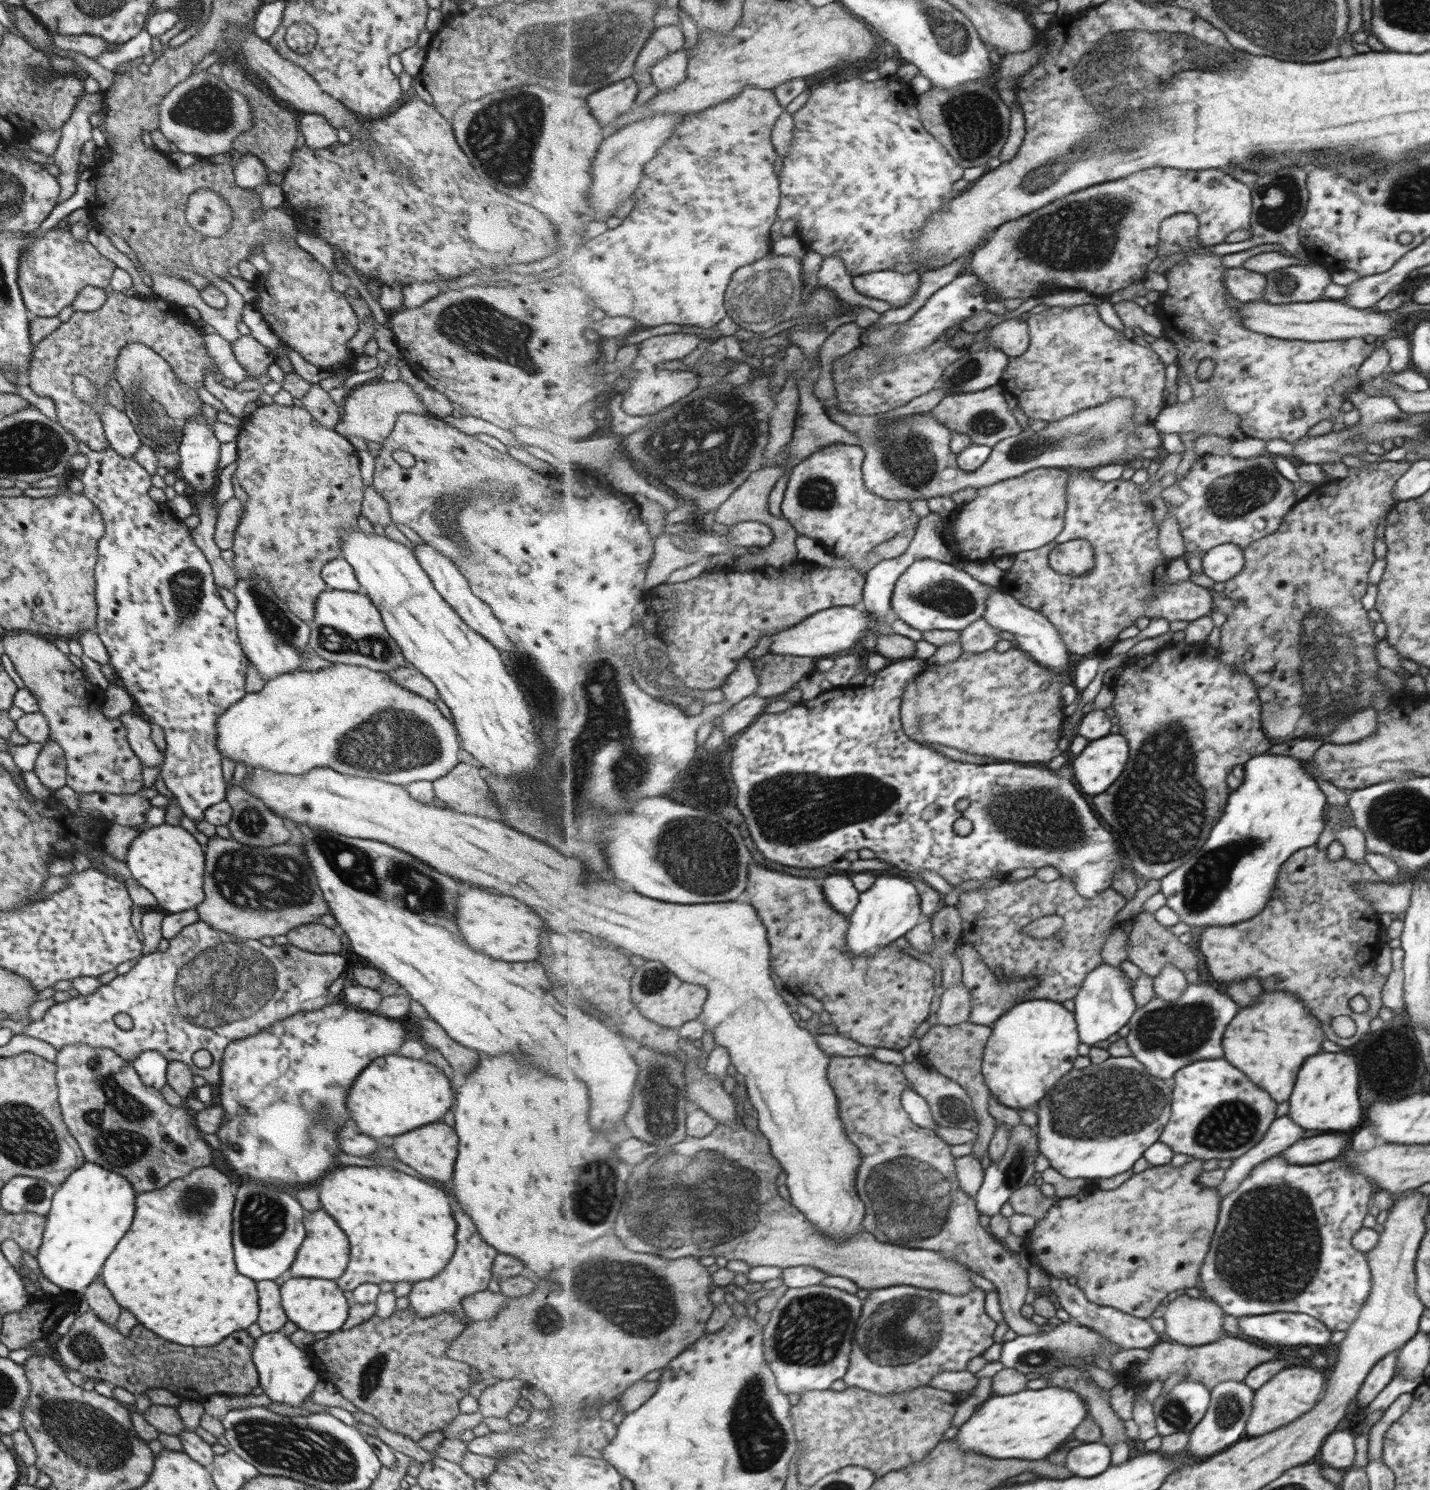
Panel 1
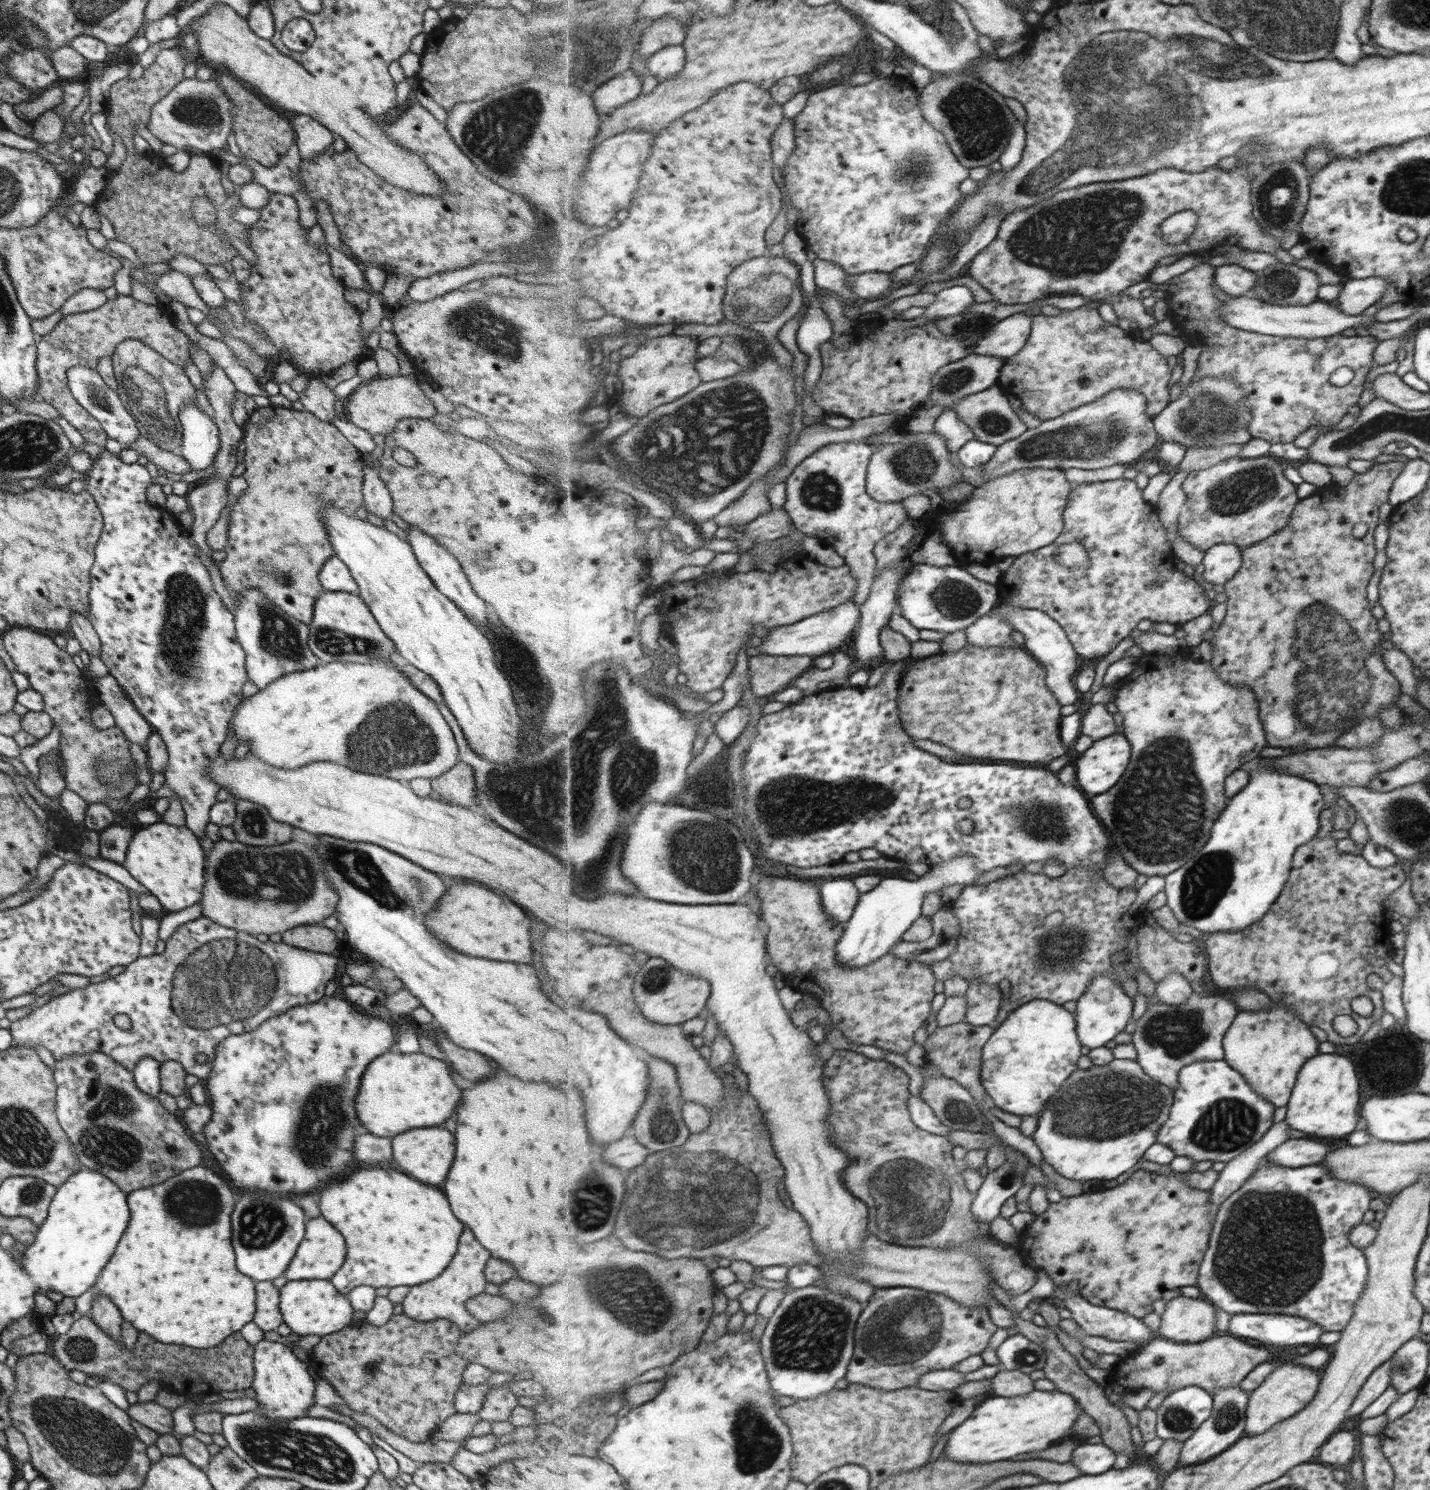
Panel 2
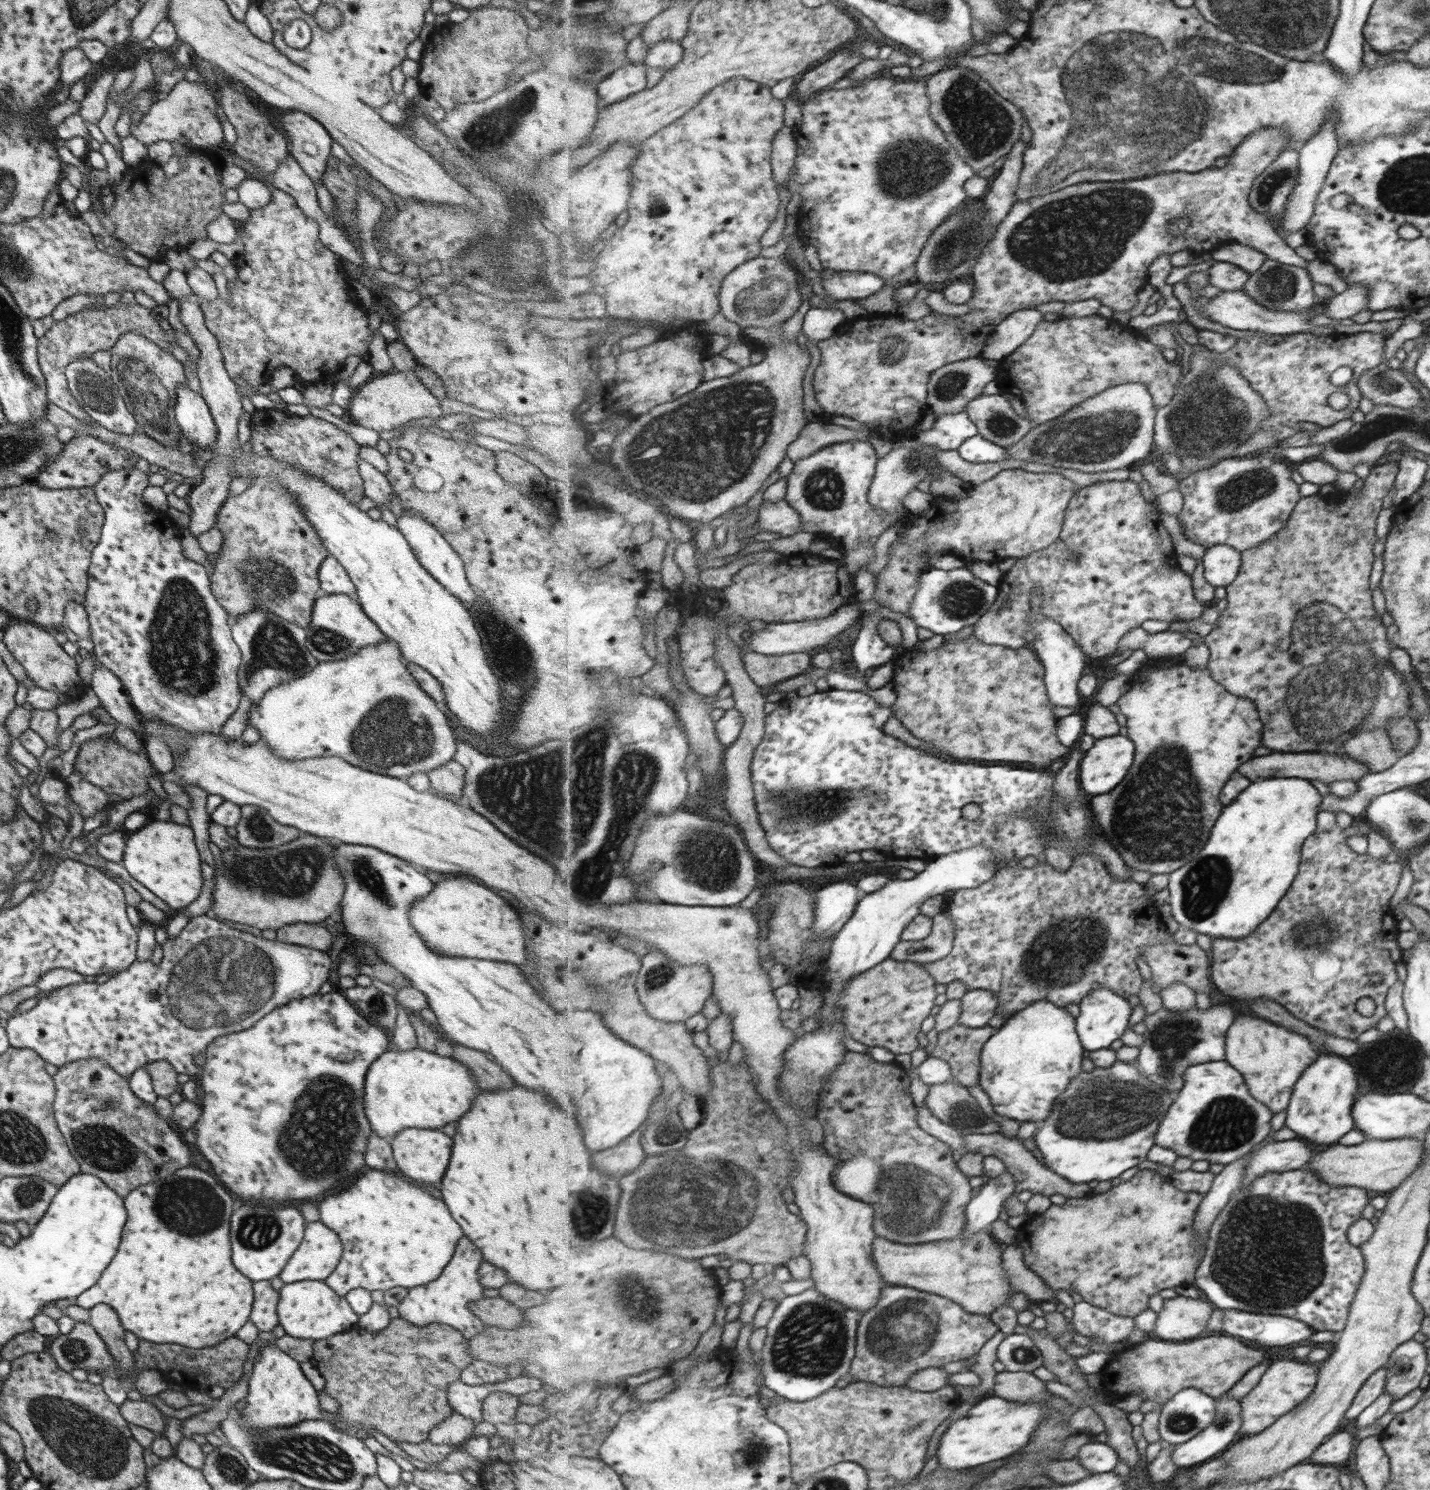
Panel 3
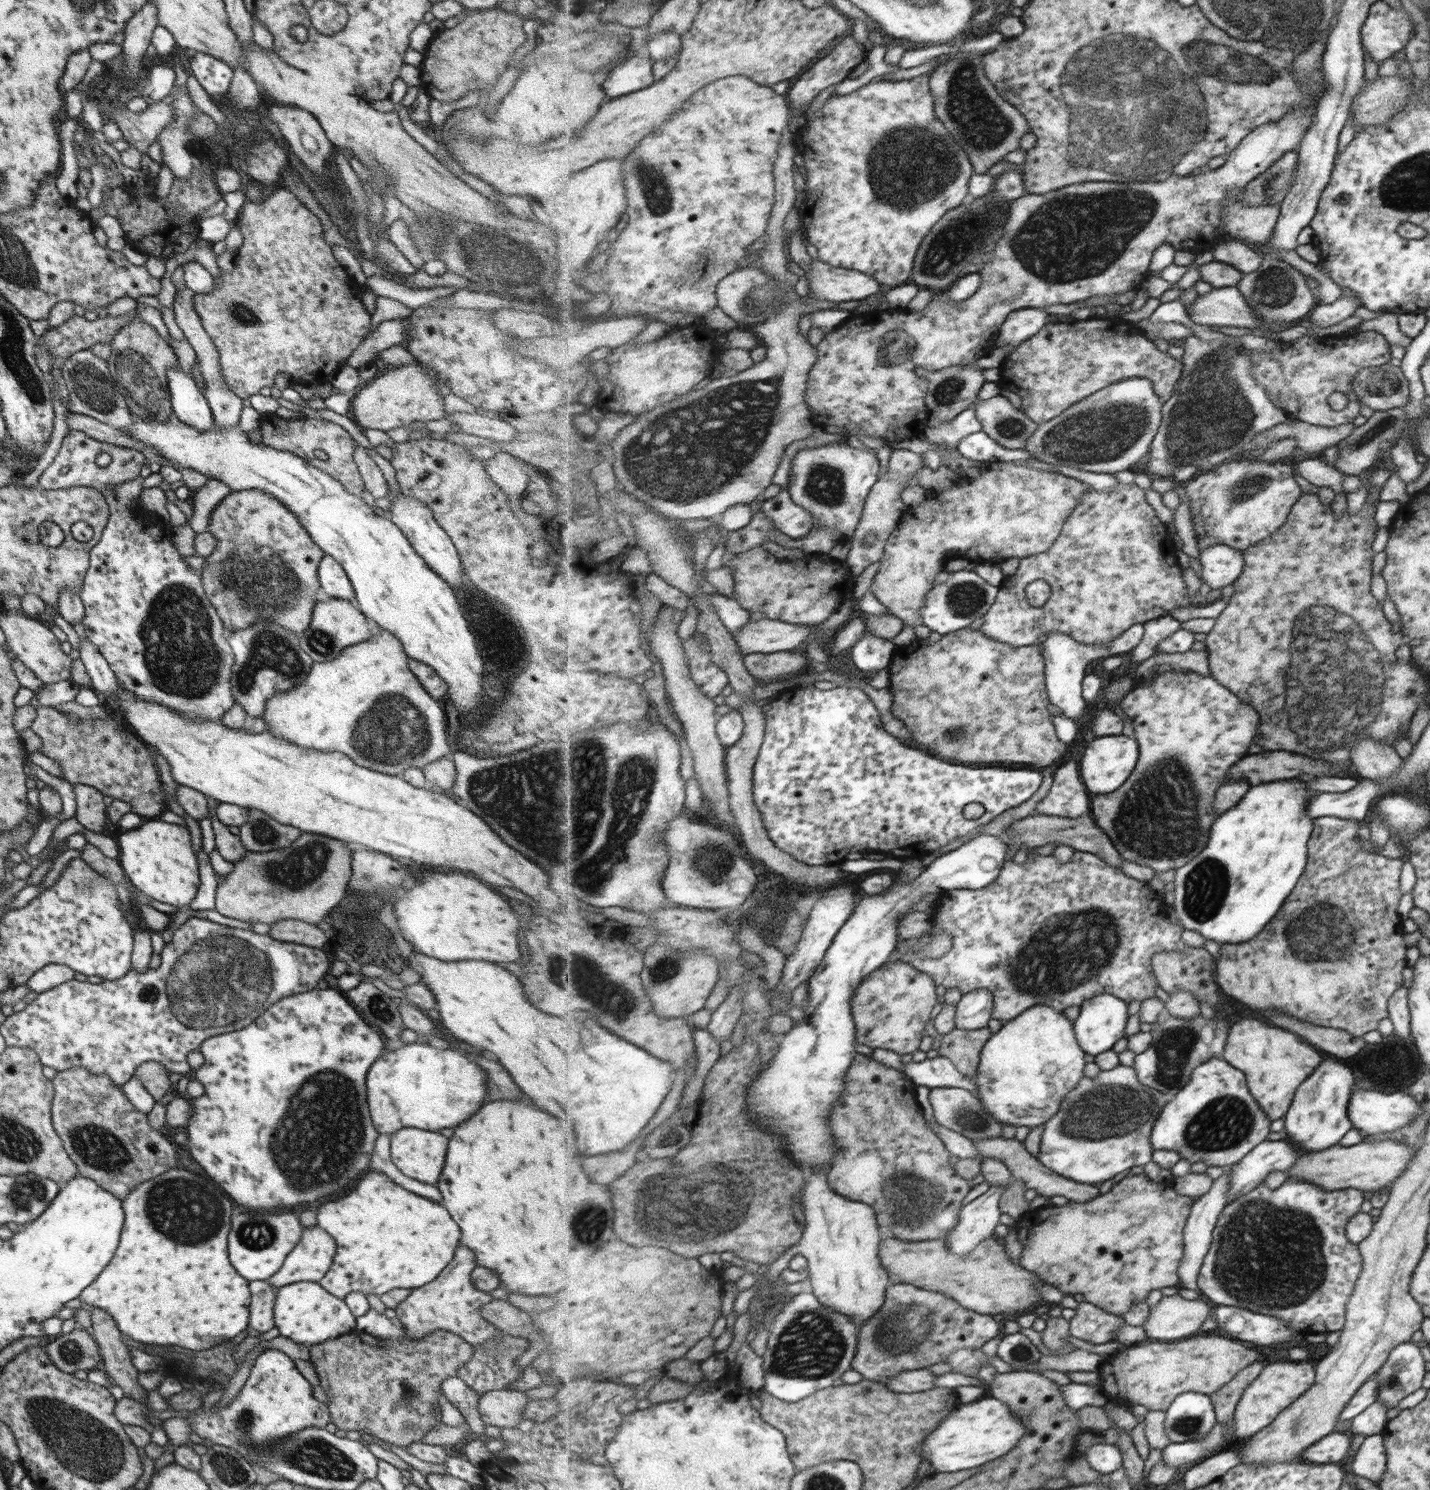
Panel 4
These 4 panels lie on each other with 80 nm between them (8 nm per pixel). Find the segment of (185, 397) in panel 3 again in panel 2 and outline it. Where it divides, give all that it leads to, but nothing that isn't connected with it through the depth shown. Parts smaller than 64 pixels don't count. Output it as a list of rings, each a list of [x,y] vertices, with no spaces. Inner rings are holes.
[[[185,402],[180,409],[182,456],[192,472],[208,470],[220,450],[219,428],[195,402]]]

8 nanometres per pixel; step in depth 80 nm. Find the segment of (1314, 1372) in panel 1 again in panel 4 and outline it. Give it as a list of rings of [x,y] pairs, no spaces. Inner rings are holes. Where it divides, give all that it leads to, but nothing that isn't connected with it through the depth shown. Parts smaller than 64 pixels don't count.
[[[1274,1362],[1268,1364],[1262,1374],[1246,1388],[1242,1394],[1234,1413],[1234,1427],[1236,1438],[1254,1437],[1264,1428],[1272,1424],[1274,1418],[1288,1408],[1300,1394],[1308,1390],[1308,1386],[1314,1385],[1314,1366],[1306,1362]]]

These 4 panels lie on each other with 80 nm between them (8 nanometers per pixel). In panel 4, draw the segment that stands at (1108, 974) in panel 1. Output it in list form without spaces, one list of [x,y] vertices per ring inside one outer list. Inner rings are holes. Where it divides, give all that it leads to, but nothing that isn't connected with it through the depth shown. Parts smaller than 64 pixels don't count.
[[[1104,993],[1087,1000],[1081,1006],[1081,1013],[1075,1021],[1076,1032],[1078,1034],[1079,1041],[1081,1042],[1083,1049],[1088,1054],[1092,1054],[1097,1057],[1099,1054],[1107,1053],[1108,1050],[1114,1049],[1114,1046],[1122,1040],[1127,1038],[1127,1028],[1130,1016],[1129,1002],[1126,1002],[1118,995]]]

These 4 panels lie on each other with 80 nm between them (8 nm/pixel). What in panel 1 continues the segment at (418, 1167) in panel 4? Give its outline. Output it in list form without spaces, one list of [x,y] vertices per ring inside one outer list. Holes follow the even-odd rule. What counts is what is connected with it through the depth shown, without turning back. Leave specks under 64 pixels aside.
[[[440,1120],[399,1134],[390,1140],[390,1145],[395,1148],[400,1161],[410,1168],[414,1168],[425,1178],[434,1178],[434,1180],[440,1180],[442,1183],[450,1183],[452,1180],[454,1160],[456,1160],[456,1152],[458,1152],[458,1135],[455,1128],[448,1126],[444,1121]]]

